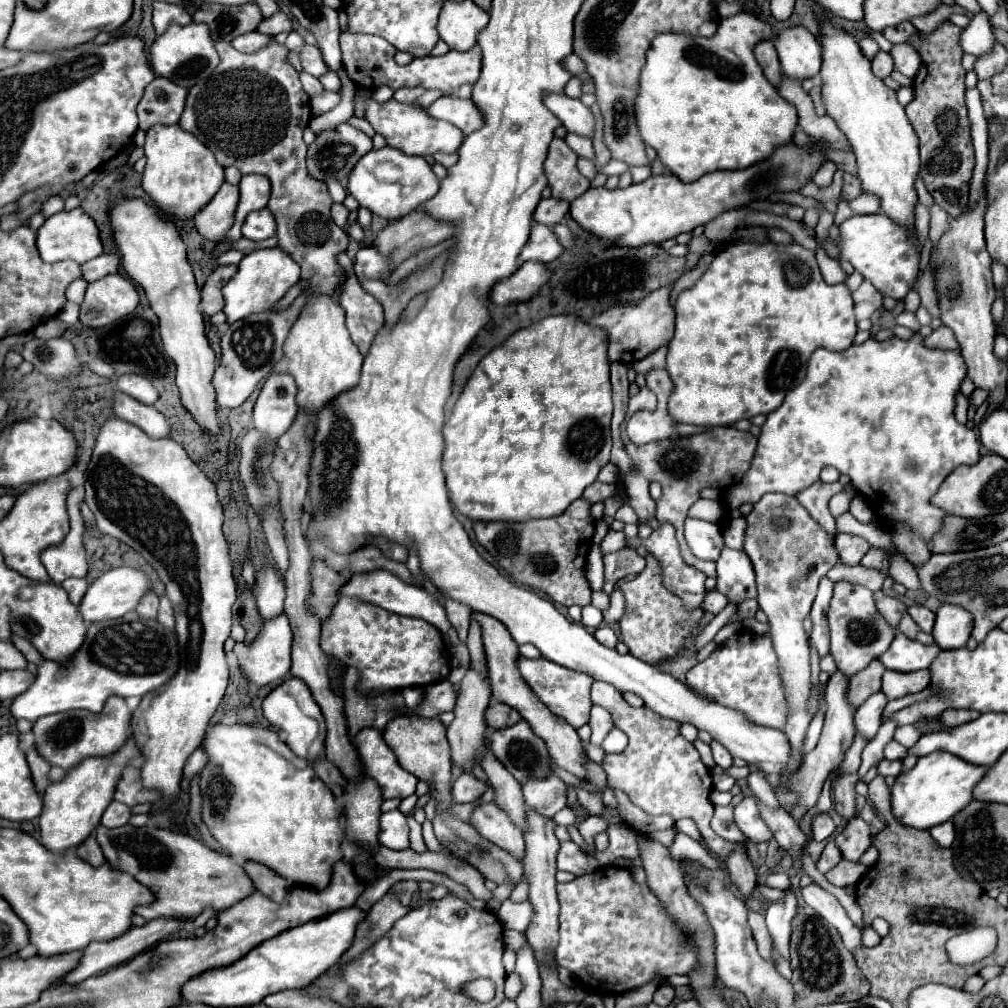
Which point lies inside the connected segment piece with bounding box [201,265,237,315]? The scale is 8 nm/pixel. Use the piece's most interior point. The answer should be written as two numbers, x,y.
211,299

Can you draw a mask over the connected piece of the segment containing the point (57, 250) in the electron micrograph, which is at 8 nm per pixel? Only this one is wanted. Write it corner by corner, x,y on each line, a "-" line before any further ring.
71,209
71,211
59,211
51,215
37,231
37,249
41,253
41,259
47,263
57,263
57,261
77,261
79,265
95,259
97,255
103,253
103,245
99,239
99,229
95,221
81,209

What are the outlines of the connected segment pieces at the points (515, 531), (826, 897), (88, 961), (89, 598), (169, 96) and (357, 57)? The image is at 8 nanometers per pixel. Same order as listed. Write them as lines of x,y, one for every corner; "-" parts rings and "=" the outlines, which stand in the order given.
583,499
573,501
571,507
559,517
551,519
533,519
527,523
501,523
501,521
489,521
487,525
483,523
473,523
473,531
477,535
477,541
497,559
497,563
517,581
523,585
529,585
533,589
543,591
551,601
571,607
579,605
585,607
591,603
591,587
585,577
585,561
587,561
587,549
591,545
591,535
595,531
595,521
589,515
589,503
=
807,885
801,889
801,895
809,907
813,907
827,923
831,923
839,935
843,937
843,943
849,951
861,945
861,929
853,925
853,921
847,917
843,905
831,895
829,891
821,889
819,885
=
159,917
159,919
147,921
147,923
141,925
141,927
131,925
131,927
127,929
127,933
123,933
123,935
117,937
117,939
111,939
111,941
93,941
91,945
87,945
87,947
83,949
83,957
81,957
79,967
73,969
63,981
65,981
65,983
79,983
79,981
91,977
91,975
99,975
99,973
103,973
103,971
107,971
107,969
113,969
113,967
117,967
117,965
121,965
121,963
133,959
133,957
139,955
141,951
149,949
151,945
163,941
163,939
169,937
171,933
189,927
189,923
191,923
191,921
179,921
179,919
175,919
175,917
169,917
169,919
167,919
167,917
=
119,567
119,569
105,571
87,587
87,591
79,603
79,613
85,623
99,623
99,621
123,617
123,613
129,613
131,609
137,607
139,599
149,589
151,589
151,583
147,581
147,575
143,571
137,571
131,567
=
155,77
143,93
143,99
137,105
139,127
147,131
151,125
175,125
183,113
187,89
179,89
173,81
165,77
=
341,33
341,51
343,51
343,67
349,75
349,79
365,89
377,89
381,85
391,87
393,91
401,87
425,87
425,89
437,89
443,95
455,95
461,85
469,83
473,85
479,79
481,71
481,49
475,45
473,49
459,53
459,51
449,51
441,57
419,57
413,59
409,65
397,65
395,63
395,47
387,43
381,37
375,35
357,35
357,33

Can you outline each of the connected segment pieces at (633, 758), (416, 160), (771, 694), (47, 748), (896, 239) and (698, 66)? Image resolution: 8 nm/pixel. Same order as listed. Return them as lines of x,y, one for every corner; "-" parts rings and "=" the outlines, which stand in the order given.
593,681
591,699
595,705
607,709
613,715
615,727
621,729
629,737
629,745
625,751
617,755
605,755
601,761
603,771
607,773
607,783
611,789
621,789
637,807
641,807
649,815
671,815
673,819
689,817
697,823
707,847
711,853
723,859
723,853
731,851
729,841
721,839
711,829
713,803
709,801
709,793
713,789
711,769
707,769
693,747
693,743
685,741
679,733
677,721
667,721
659,717
655,711
647,707
631,707
623,695
613,689
613,685
=
383,147
369,151
357,161
349,173
347,189
361,207
371,209
383,219
399,219
435,197
439,191
439,179
431,171
431,165
425,161
425,157
411,157
393,147
=
741,629
737,635
723,641
709,659
701,661
687,673
687,685
691,685
697,693
719,701
721,705
747,713
751,721
759,721
763,727
783,729
783,717
787,717
787,701
783,697
777,657
769,635
757,635
749,629
=
111,697
101,713
89,713
89,711
63,711
55,715
57,721
45,721
45,717
39,717
33,723
33,741
37,753
49,763
57,765
65,771
71,771
87,757
109,757
117,753
127,739
131,737
129,721
131,711
121,697
=
883,213
873,215
853,215
839,225
839,259
849,261
863,279
871,281
877,291
893,299
905,299
907,291
913,287
919,273
919,251
917,239
909,239
905,229
895,221
887,219
=
741,11
739,15
721,19
713,37
659,33
649,51
647,63
641,69
639,91
635,97
635,121
645,145
657,151
661,163
681,181
695,181
715,169
745,169
755,161
769,157
775,147
793,139
797,113
777,95
777,89
765,81
765,75
755,59
755,45
771,41
773,29
757,15

